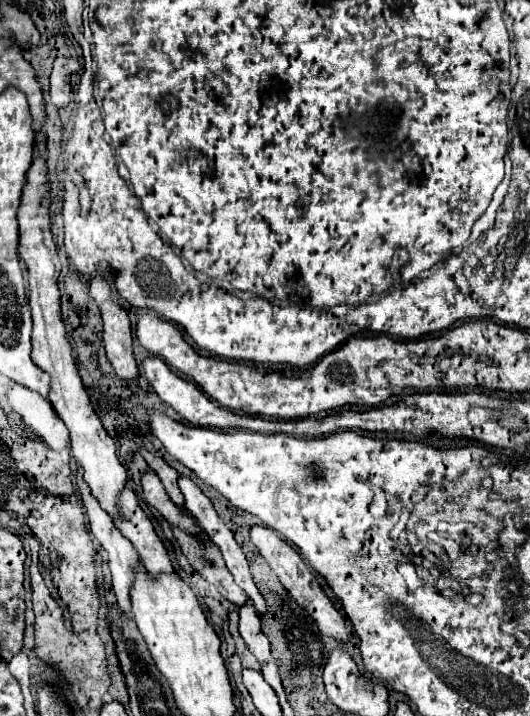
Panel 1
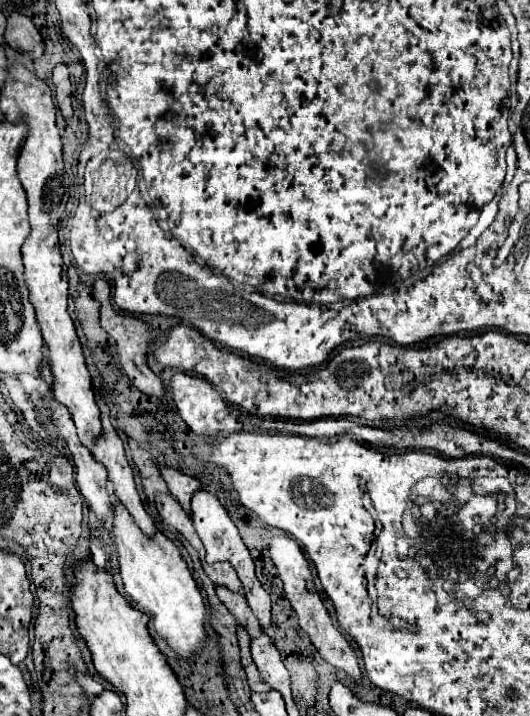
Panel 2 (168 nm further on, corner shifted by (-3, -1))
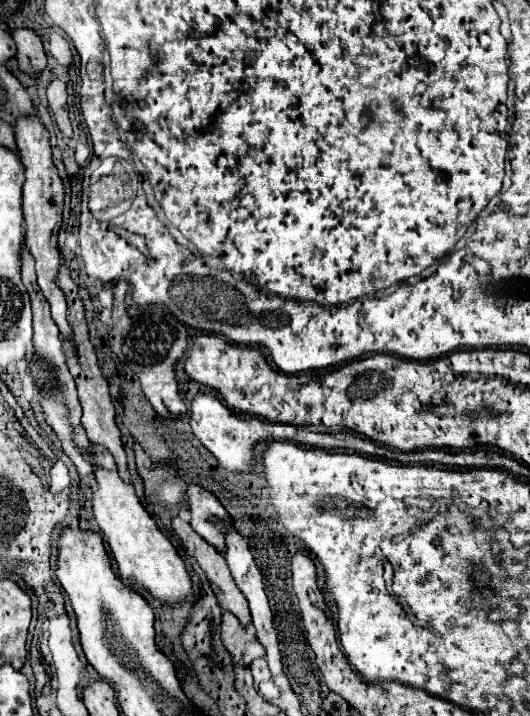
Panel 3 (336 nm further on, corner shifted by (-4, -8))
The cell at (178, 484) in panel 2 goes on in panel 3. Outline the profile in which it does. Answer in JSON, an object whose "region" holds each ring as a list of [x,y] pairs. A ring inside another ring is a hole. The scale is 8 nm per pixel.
{"region":[[[190,484],[188,486],[188,508],[190,508],[190,514],[192,514],[192,520],[190,520],[190,526],[206,540],[210,542],[216,550],[224,550],[224,536],[218,528],[212,528],[208,524],[208,518],[210,516],[218,516],[222,520],[228,520],[232,522],[232,518],[228,516],[228,512],[224,510],[224,506],[218,502],[218,498],[214,494],[210,494],[208,490],[204,490],[202,486],[196,486],[196,484]]]}

